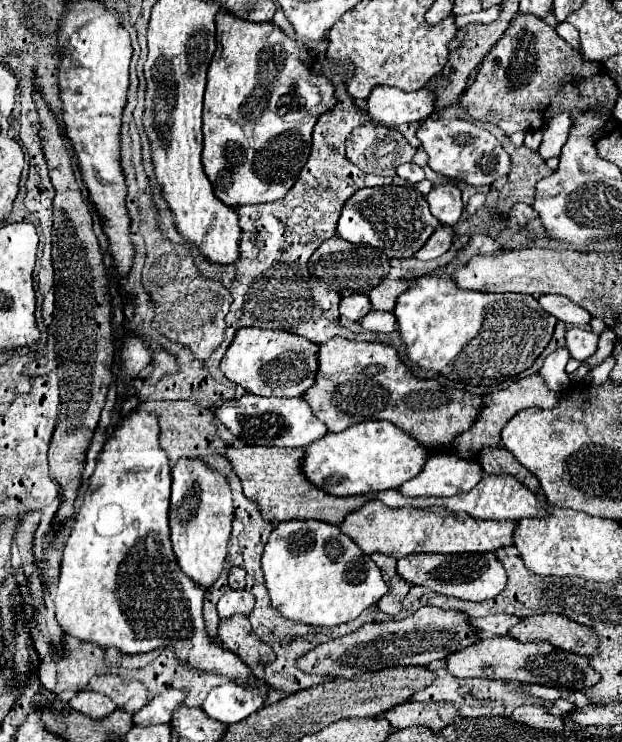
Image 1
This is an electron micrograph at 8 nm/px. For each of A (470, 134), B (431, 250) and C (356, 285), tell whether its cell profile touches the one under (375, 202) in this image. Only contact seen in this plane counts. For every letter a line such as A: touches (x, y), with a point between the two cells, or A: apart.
A: apart
B: touches (425, 242)
C: touches (364, 243)

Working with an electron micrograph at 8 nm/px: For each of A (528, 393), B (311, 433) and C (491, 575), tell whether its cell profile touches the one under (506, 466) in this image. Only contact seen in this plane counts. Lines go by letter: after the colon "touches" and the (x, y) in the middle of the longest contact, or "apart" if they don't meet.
A: touches (486, 445)
B: apart
C: apart

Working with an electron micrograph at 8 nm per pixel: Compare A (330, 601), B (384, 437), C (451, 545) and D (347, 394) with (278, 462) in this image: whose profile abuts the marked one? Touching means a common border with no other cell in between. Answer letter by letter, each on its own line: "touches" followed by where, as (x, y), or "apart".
A: touches (312, 518)
B: touches (321, 488)
C: touches (354, 511)
D: apart

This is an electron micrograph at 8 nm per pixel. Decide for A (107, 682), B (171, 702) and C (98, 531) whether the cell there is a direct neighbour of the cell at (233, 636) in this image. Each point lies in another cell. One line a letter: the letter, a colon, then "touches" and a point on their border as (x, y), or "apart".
A: apart
B: apart
C: touches (234, 654)

